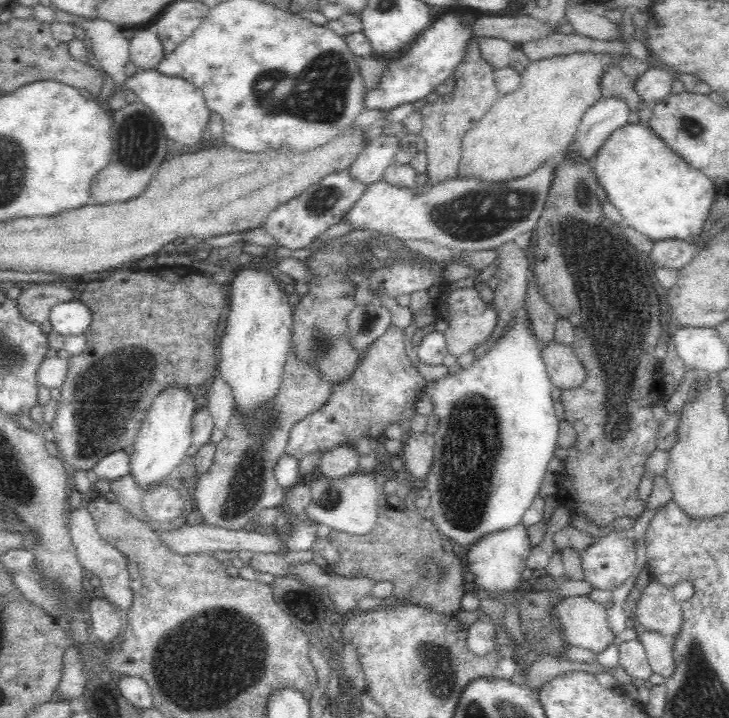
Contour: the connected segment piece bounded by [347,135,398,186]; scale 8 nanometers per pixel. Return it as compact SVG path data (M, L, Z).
M379 135L366 145L365 150L347 170L350 177L366 186L382 180L386 168L394 162L398 139L394 135Z

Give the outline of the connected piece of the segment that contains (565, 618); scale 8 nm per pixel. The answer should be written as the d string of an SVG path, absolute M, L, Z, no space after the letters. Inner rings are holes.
M588 595L564 597L546 613L552 619L560 619L559 630L562 631L563 640L572 647L600 653L617 642L606 621L608 610Z

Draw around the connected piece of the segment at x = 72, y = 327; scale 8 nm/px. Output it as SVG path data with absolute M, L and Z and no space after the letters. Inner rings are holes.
M64 302L55 305L48 314L51 330L56 334L78 336L90 326L90 309L80 302Z

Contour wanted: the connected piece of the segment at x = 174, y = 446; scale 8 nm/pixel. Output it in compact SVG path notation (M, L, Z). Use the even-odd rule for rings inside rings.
M170 386L153 398L129 455L128 475L140 489L146 490L156 483L168 482L176 475L176 468L192 445L192 422L196 412L194 398L196 396L181 386Z

